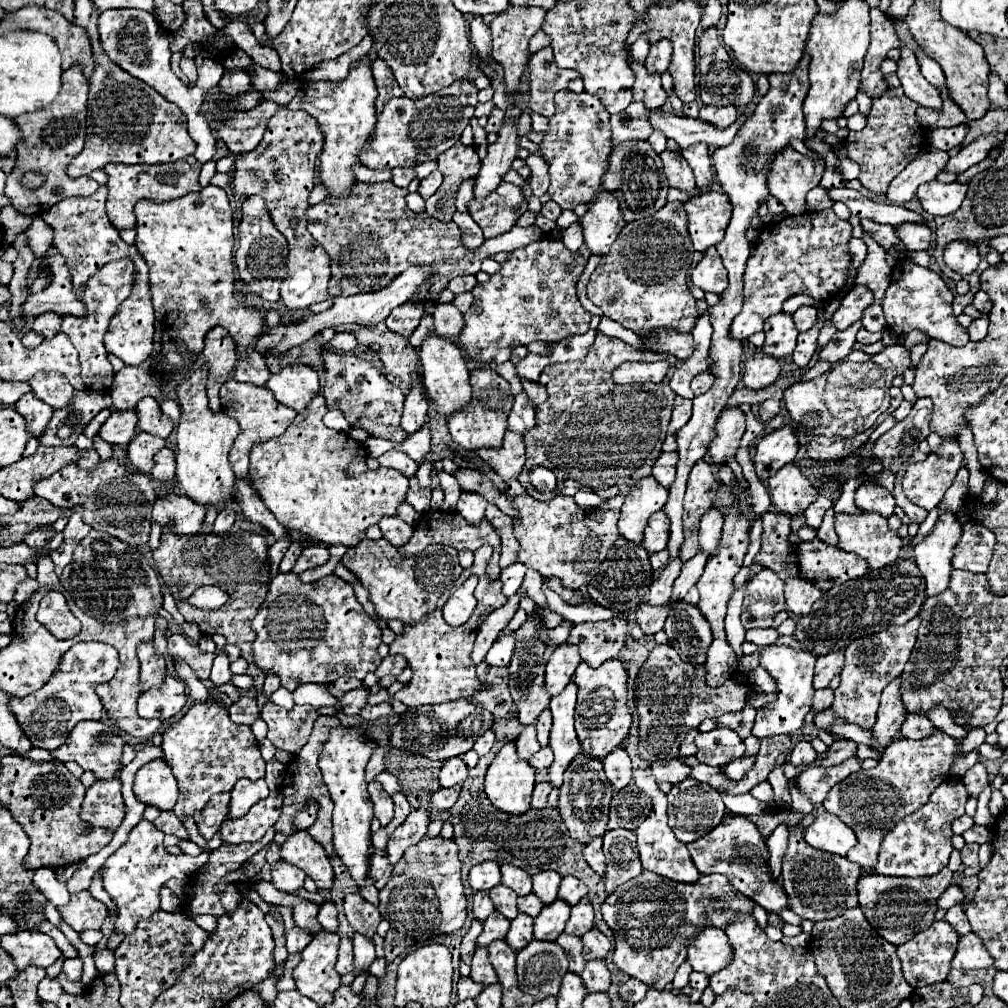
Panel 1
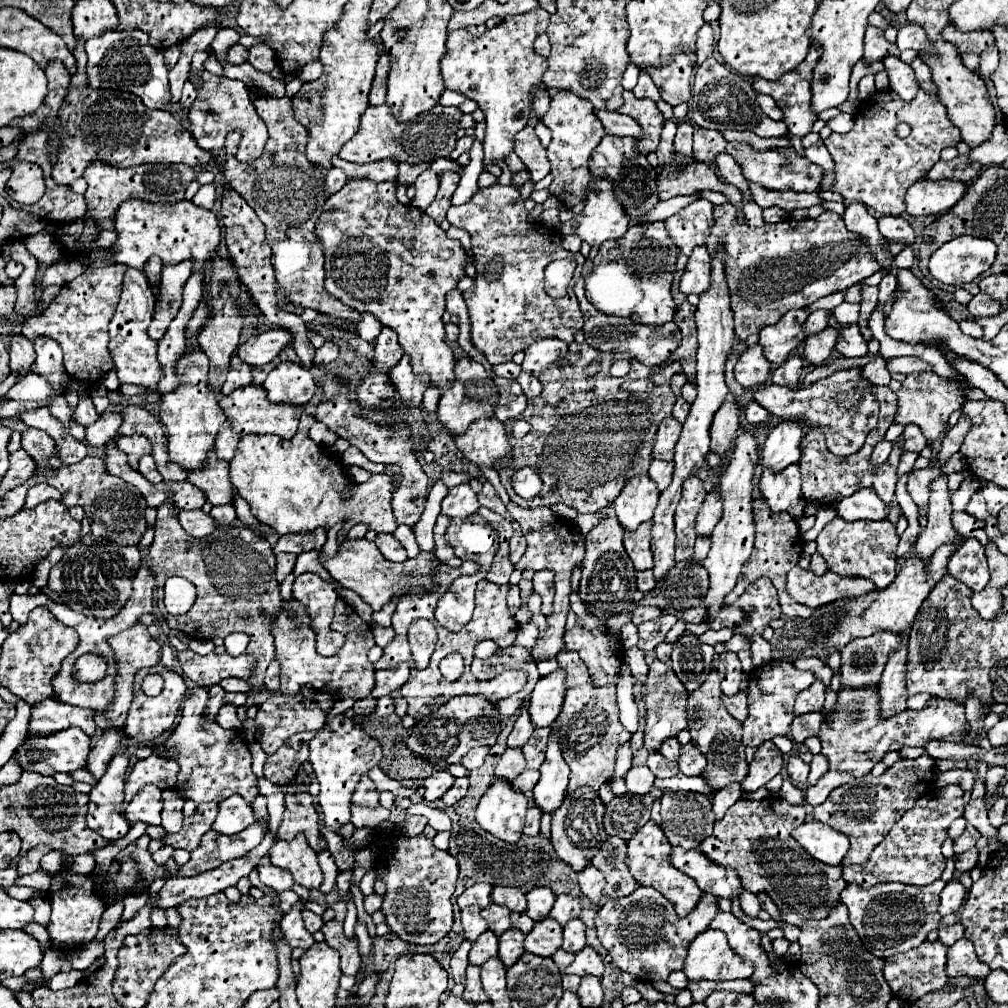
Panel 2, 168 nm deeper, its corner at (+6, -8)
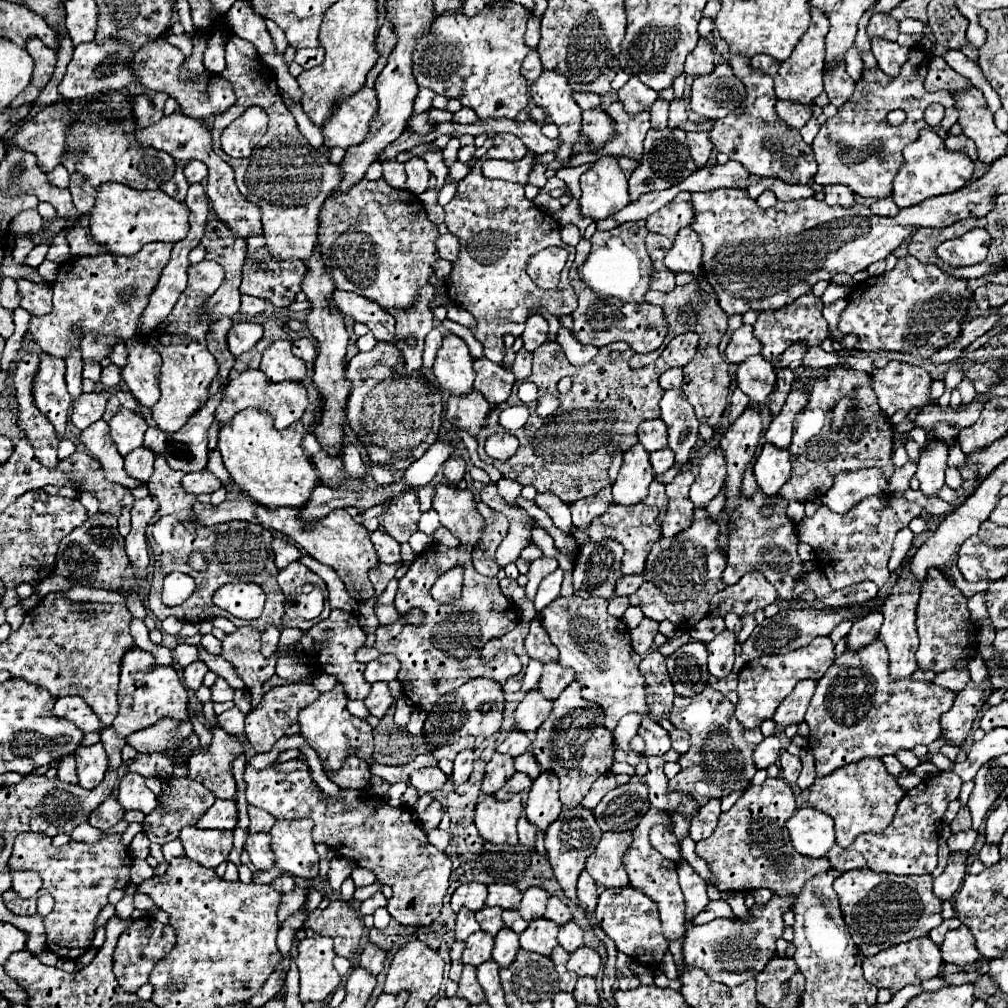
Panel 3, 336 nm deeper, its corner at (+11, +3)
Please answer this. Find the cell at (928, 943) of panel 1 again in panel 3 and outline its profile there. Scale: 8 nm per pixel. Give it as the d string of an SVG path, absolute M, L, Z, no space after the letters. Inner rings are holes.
M923 937L923 939L913 939L913 941L907 941L907 943L899 943L897 947L889 947L881 953L877 953L875 957L867 957L863 959L861 967L863 967L863 973L865 973L865 979L875 985L877 989L889 989L893 995L897 991L901 991L905 985L911 985L911 983L921 983L925 979L931 979L931 977L937 977L939 975L939 969L943 965L943 959L941 959L941 951L937 945L933 945L933 941L929 937Z

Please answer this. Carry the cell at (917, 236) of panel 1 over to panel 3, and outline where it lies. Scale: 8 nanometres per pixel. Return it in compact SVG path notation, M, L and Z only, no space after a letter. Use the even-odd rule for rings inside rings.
M885 197L885 199L877 199L869 205L869 209L875 213L875 215L883 215L883 217L893 217L897 215L899 207L895 205L895 201L891 197Z

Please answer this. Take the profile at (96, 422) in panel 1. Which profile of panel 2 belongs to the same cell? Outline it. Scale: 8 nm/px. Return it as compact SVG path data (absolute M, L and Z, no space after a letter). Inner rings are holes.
M86 398L86 400L80 400L78 406L76 406L76 412L74 412L74 422L78 426L90 426L94 424L96 420L100 418L100 414L94 410L94 404L92 404L92 398Z

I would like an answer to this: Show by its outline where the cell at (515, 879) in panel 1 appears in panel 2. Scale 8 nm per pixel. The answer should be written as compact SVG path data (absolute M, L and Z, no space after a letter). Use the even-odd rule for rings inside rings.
M494 886L492 902L508 906L514 912L526 910L526 896L524 896L524 892L518 890L518 888L510 888L510 886Z

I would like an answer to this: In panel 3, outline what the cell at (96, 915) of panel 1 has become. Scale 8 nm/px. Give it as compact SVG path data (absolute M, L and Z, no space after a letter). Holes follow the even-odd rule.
M19 833L13 845L13 855L9 867L33 869L43 877L43 887L29 899L19 897L15 891L5 891L5 907L15 915L35 915L37 899L49 893L55 899L53 911L43 919L47 929L47 949L61 959L79 959L93 943L95 919L99 911L107 905L107 895L113 889L123 889L129 885L131 869L129 847L121 843L121 833L105 835L97 843L77 843L69 841L63 847L53 847L51 837L45 833Z

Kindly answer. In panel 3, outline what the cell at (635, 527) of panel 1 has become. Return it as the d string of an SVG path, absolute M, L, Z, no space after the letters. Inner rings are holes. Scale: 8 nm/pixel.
M635 443L623 455L621 471L613 483L613 501L619 505L641 503L651 481L653 467L649 463L649 453L641 443Z

